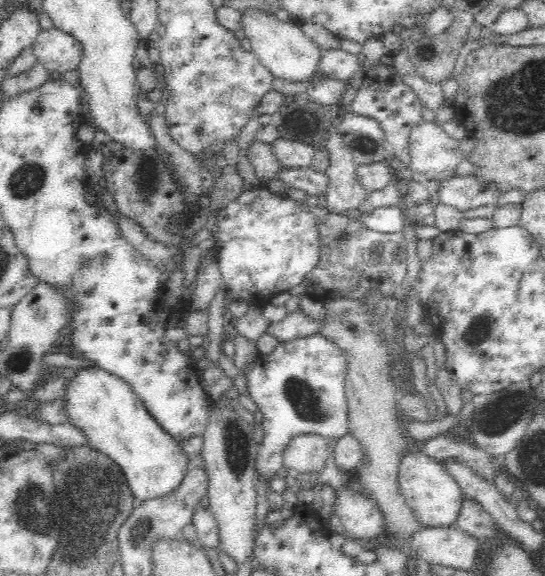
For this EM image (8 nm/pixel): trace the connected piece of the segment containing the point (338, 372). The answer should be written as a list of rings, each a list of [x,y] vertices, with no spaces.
[[[313,333],[309,336],[289,340],[289,342],[279,342],[279,344],[277,344],[277,348],[275,348],[271,354],[259,355],[259,358],[257,358],[253,365],[249,365],[246,368],[247,391],[249,391],[249,393],[251,393],[251,397],[255,399],[255,403],[263,418],[263,438],[261,438],[261,442],[259,442],[257,460],[255,460],[255,477],[257,480],[259,480],[259,478],[263,478],[263,480],[267,482],[268,494],[272,492],[272,490],[269,488],[269,483],[274,480],[273,476],[277,476],[276,473],[278,472],[278,469],[283,466],[282,454],[286,448],[286,445],[289,444],[289,440],[291,440],[293,436],[297,436],[297,434],[303,434],[305,432],[313,432],[321,434],[324,438],[330,441],[330,439],[340,439],[343,435],[347,435],[348,432],[350,432],[348,428],[348,404],[346,401],[344,389],[345,371],[346,355],[344,354],[344,351],[342,351],[340,348],[337,348],[330,340],[323,338],[320,333]]]

